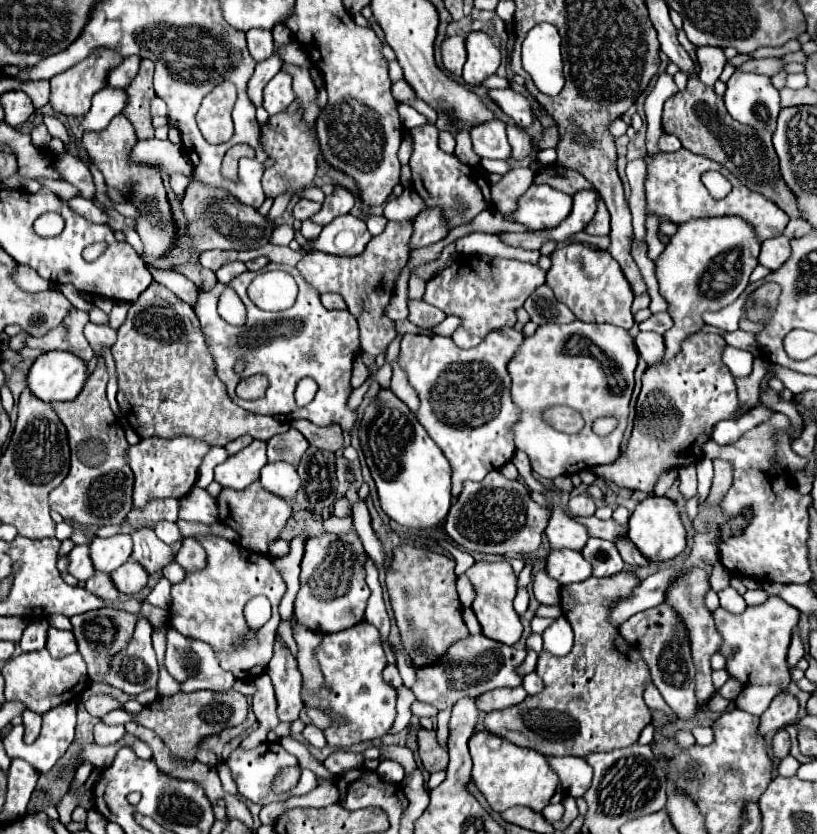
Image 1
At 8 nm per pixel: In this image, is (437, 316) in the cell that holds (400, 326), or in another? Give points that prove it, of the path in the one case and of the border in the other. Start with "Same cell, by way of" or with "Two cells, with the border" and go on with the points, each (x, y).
Two cells, with the border (408, 319), (412, 323), (414, 323), (414, 325), (417, 325), (420, 329), (433, 329)

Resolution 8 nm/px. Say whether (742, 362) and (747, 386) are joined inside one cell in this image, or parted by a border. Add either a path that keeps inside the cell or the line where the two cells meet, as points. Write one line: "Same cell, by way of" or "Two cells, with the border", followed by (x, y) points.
Two cells, with the border (735, 378), (747, 377), (748, 375), (750, 375), (750, 373), (752, 372), (753, 360), (755, 358)

